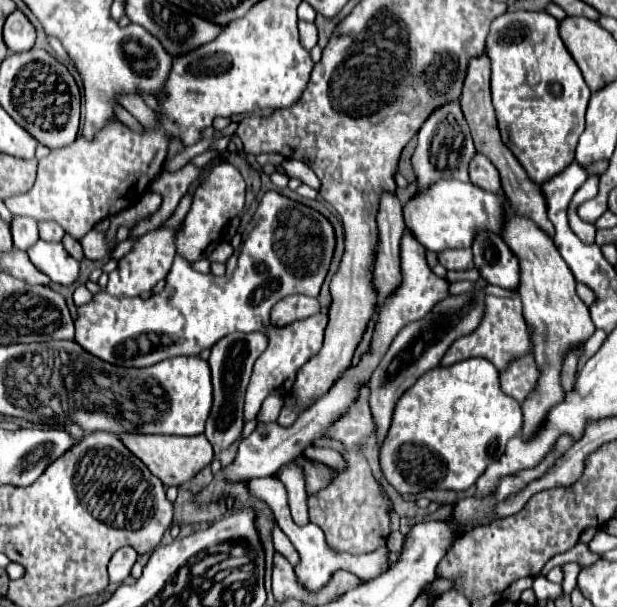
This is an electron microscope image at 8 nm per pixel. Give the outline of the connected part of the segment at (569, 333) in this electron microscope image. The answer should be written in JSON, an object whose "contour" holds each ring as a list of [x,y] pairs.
{"contour":[[[504,204],[506,220],[504,220],[504,242],[512,252],[516,252],[518,266],[520,266],[520,284],[518,296],[524,306],[524,320],[534,328],[536,344],[534,356],[542,370],[536,390],[528,396],[522,406],[524,412],[524,436],[532,436],[540,430],[544,416],[548,410],[564,400],[564,390],[560,386],[560,368],[566,350],[576,342],[586,342],[594,332],[594,322],[590,318],[588,306],[576,296],[576,280],[572,278],[566,262],[562,260],[560,252],[556,250],[552,238],[544,234],[530,218],[520,218],[520,214],[510,212],[510,204]]]}

